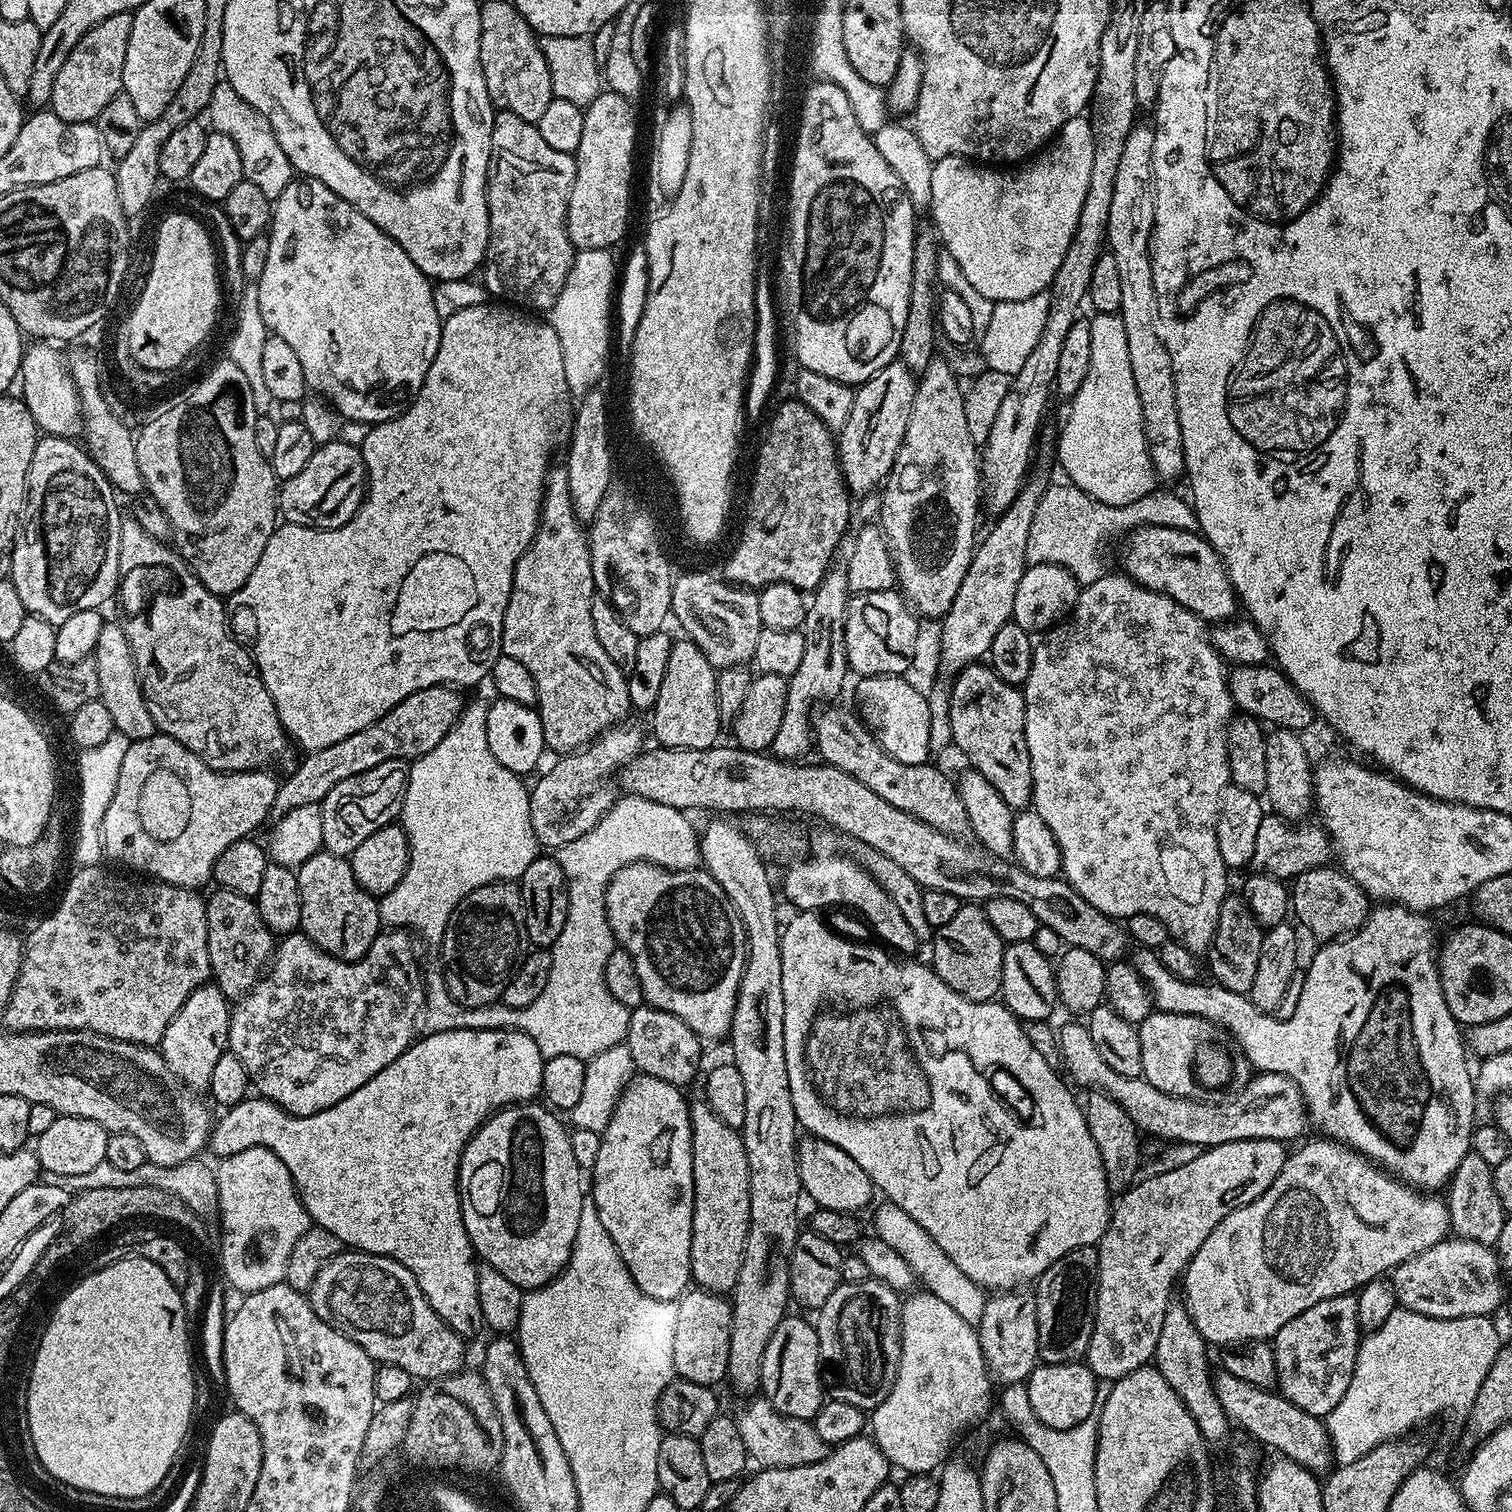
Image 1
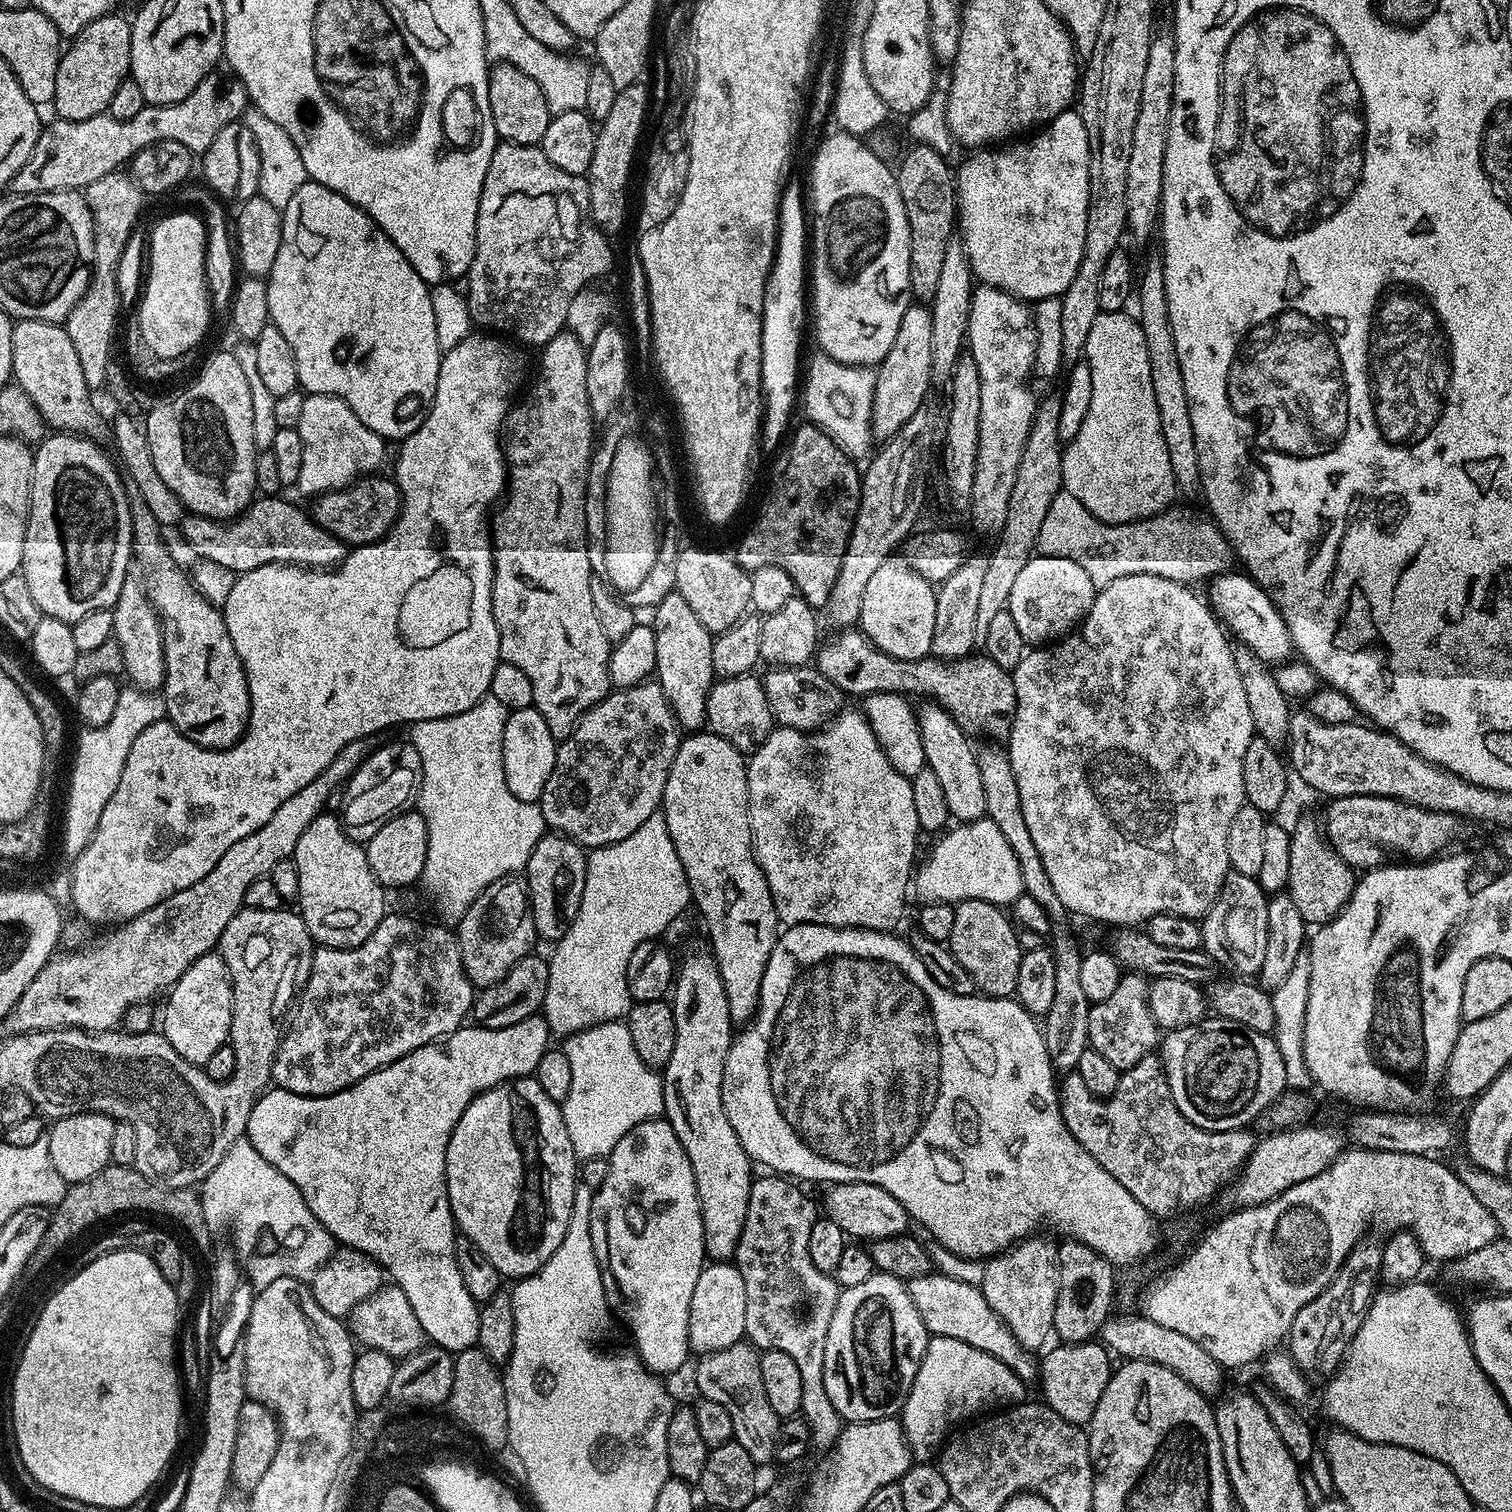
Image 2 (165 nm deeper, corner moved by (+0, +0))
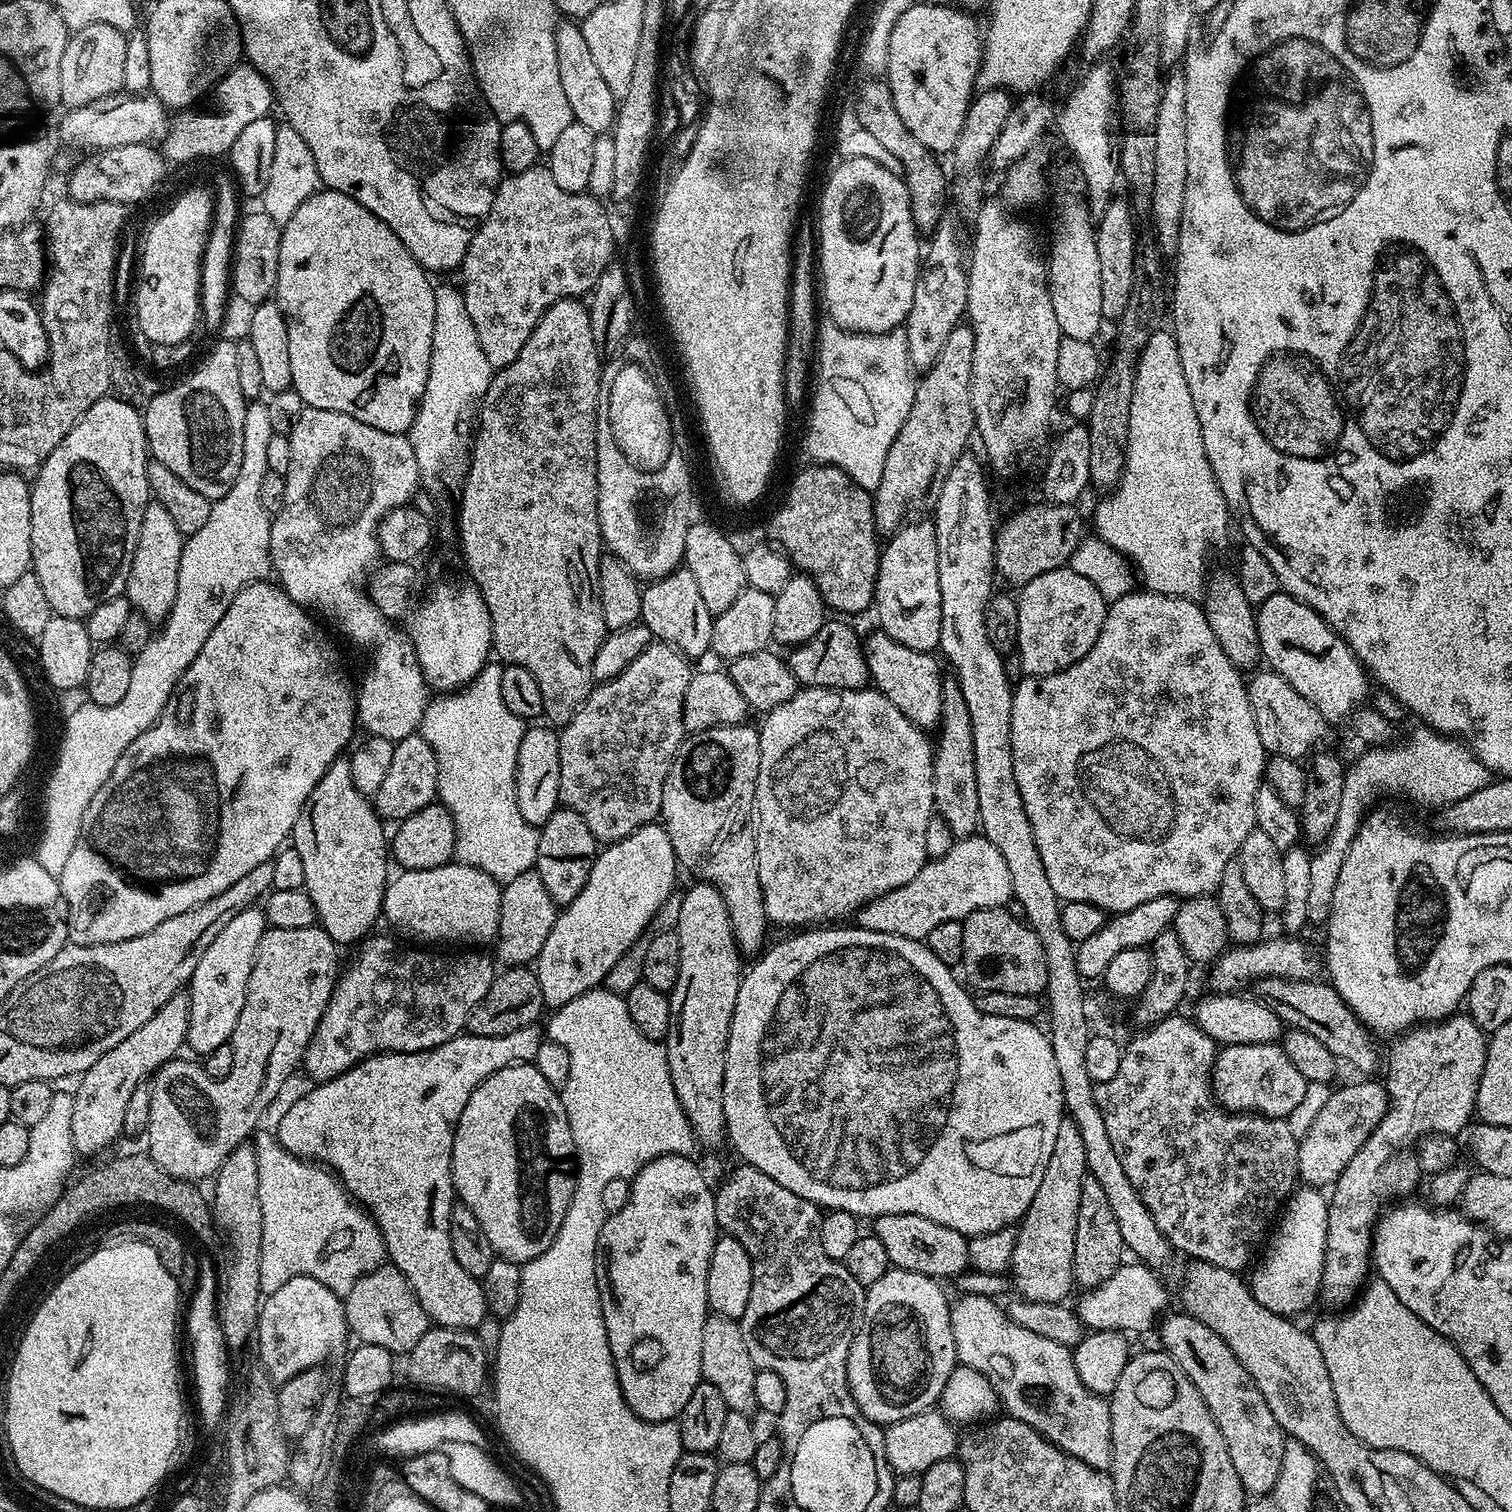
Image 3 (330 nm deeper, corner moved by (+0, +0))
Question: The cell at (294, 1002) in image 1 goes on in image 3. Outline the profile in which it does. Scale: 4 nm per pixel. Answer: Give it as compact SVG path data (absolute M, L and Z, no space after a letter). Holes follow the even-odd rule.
M375 936L363 945L356 965L339 973L332 997L306 1046L302 1068L308 1071L312 1082L332 1080L360 1061L382 1052L428 1052L442 1046L465 1031L468 1015L486 998L486 990L490 990L494 960L491 955L483 956L480 953L483 951L456 950L453 956L447 956L436 952L440 950L425 950L420 946L403 948L388 936Z

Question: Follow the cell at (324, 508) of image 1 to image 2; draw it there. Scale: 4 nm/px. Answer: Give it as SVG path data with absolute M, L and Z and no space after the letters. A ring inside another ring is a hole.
M380 474L361 478L347 488L337 492L326 492L315 497L310 515L327 532L334 534L348 546L374 544L392 528L392 523L400 516L400 489L395 479L383 480Z

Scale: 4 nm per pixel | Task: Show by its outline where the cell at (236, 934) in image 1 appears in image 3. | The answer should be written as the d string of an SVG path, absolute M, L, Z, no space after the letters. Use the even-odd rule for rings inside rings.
M319 926L302 930L269 927L256 947L246 990L246 1006L242 1006L242 1014L238 1014L238 1026L234 1026L230 1041L234 1050L234 1070L230 1070L226 1078L209 1080L203 1067L179 1064L176 1058L156 1069L150 1080L147 1155L158 1162L166 1174L193 1182L200 1182L207 1176L208 1179L215 1177L227 1156L257 1131L256 1123L263 1118L264 1111L275 1102L276 1095L295 1074L296 1068L298 1072L301 1067L306 1046L332 997L338 979L336 951L336 941L330 939Z

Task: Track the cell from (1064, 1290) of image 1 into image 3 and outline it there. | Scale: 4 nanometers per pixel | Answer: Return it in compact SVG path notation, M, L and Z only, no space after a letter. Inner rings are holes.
M1093 1176L1082 1182L1082 1202L1078 1206L1078 1230L1074 1236L1073 1278L1075 1287L1080 1290L1097 1288L1118 1270L1125 1259L1126 1249L1122 1230L1118 1230L1118 1222L1114 1219L1114 1210L1110 1210L1110 1202L1106 1202L1106 1193Z

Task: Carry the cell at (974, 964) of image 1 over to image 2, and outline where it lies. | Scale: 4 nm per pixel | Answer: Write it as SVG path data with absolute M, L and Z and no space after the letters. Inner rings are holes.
M964 900L955 905L954 931L950 933L948 948L962 962L962 970L974 978L977 989L985 996L1008 998L1018 986L1022 947L1016 937L1018 928L1001 905L980 900Z

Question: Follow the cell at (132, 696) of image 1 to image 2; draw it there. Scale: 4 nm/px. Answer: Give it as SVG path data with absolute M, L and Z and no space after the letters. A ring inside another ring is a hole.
M130 574L122 582L122 594L111 609L114 614L114 639L122 646L124 676L144 692L156 692L164 687L164 635L160 618L150 602L144 581L139 575Z

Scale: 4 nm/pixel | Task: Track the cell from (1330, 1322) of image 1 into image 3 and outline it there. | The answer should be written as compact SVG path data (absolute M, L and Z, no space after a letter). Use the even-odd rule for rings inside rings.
M1453 1014L1447 1020L1438 1020L1413 1026L1391 1041L1392 1049L1386 1052L1387 1092L1390 1097L1388 1112L1378 1122L1361 1149L1331 1185L1328 1201L1328 1225L1326 1226L1326 1258L1322 1270L1319 1299L1329 1304L1329 1309L1344 1310L1359 1297L1370 1276L1372 1263L1372 1237L1377 1220L1385 1207L1387 1196L1408 1198L1420 1184L1422 1173L1416 1157L1416 1146L1421 1136L1441 1132L1459 1137L1473 1123L1476 1110L1476 1091L1484 1073L1488 1057L1486 1034L1467 1014Z

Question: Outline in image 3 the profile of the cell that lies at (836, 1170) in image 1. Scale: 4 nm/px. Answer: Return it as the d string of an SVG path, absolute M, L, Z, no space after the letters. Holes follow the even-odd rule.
M916 1214L882 1215L875 1217L873 1224L873 1235L886 1247L886 1254L889 1255L893 1267L933 1278L953 1278L969 1271L969 1237L962 1235L958 1230L951 1230L942 1223Z

